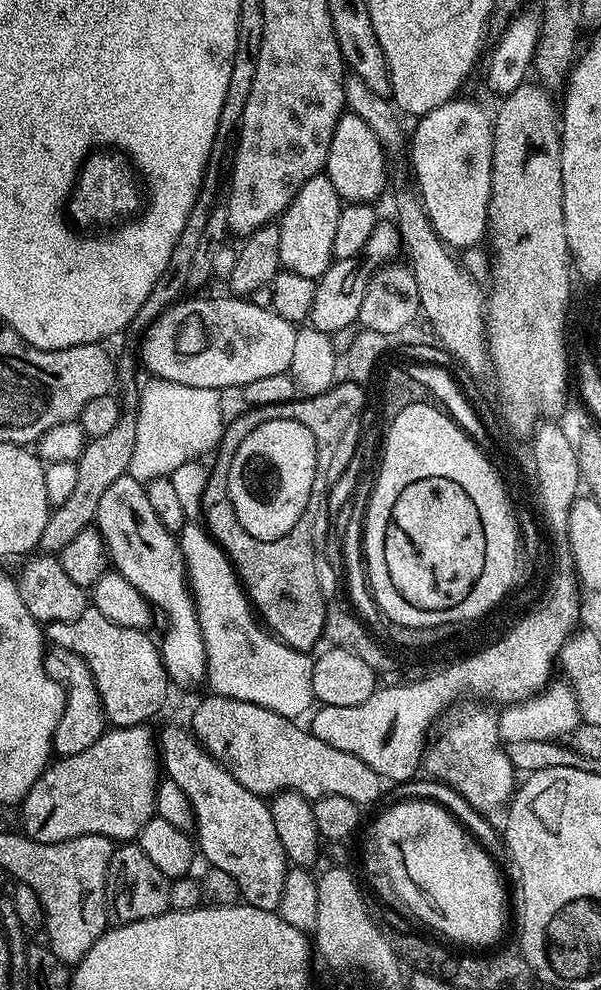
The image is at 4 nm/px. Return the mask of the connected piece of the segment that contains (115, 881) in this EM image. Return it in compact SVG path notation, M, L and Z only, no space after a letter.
M124 842L116 847L110 858L110 866L106 874L106 898L108 899L108 918L116 924L129 924L146 918L160 916L169 911L168 899L172 881L146 854L139 843Z

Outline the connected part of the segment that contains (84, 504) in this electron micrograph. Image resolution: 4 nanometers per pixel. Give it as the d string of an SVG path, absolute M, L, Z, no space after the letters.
M121 418L118 426L110 430L105 436L91 437L85 443L84 452L75 462L78 470L78 479L70 498L62 502L62 506L52 508L48 513L46 530L42 530L42 538L38 545L39 551L44 554L59 554L64 551L78 534L93 527L98 514L98 502L102 502L102 494L114 482L118 482L120 476L125 475L130 466L131 454L134 452L136 421L132 418Z

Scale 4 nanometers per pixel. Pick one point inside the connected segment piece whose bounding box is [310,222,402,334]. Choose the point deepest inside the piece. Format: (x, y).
(339, 292)

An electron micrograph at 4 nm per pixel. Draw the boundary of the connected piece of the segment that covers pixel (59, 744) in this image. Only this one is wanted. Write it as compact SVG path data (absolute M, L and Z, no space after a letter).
M49 647L44 653L44 668L55 680L64 685L64 709L62 718L58 718L58 726L54 730L52 751L57 757L82 754L98 742L100 735L106 731L104 707L98 694L98 686L82 658L65 648Z

